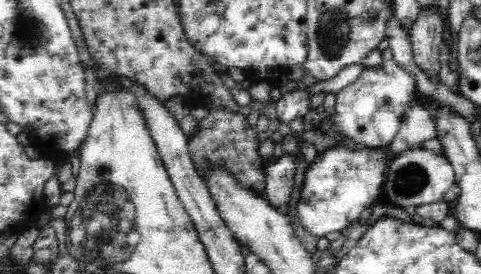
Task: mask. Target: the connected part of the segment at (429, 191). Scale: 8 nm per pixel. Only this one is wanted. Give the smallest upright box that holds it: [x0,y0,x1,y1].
[383,148,455,209]

